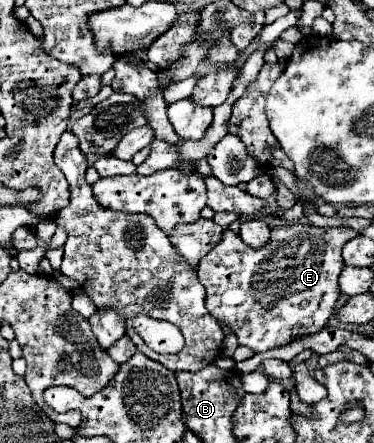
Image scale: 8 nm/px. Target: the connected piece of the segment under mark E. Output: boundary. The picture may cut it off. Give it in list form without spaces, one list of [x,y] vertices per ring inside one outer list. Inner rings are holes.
[[[307,224],[277,228],[263,248],[251,248],[235,232],[225,230],[221,244],[197,268],[199,280],[207,290],[205,304],[211,316],[231,326],[239,344],[255,352],[285,346],[325,328],[339,298],[337,278],[345,266],[341,248],[357,236],[351,228],[325,230]],[[277,228],[287,228],[287,232],[283,230],[281,236],[275,236]]]

